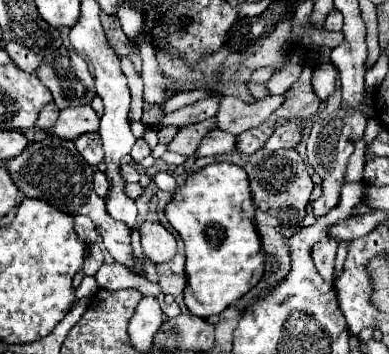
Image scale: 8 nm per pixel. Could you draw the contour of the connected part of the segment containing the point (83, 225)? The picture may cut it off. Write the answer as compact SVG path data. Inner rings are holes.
M78 215L78 217L76 217L76 225L74 225L74 229L76 229L78 237L80 237L82 241L86 241L88 245L92 245L92 243L96 241L96 237L98 237L96 227L94 227L94 221L88 219L88 217Z

